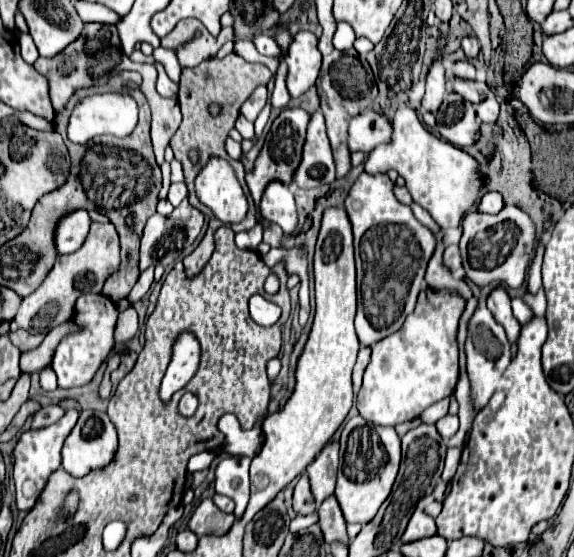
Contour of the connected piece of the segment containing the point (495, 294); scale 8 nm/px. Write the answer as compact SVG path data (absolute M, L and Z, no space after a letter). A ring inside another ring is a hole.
M496 286L496 288L490 292L490 296L488 296L488 308L490 308L490 312L492 312L492 314L496 316L496 320L504 326L504 330L508 332L508 340L512 340L512 344L514 344L514 342L518 340L518 336L520 336L522 326L520 326L520 322L514 318L510 302L512 302L512 298L510 298L510 294L506 292L504 286Z

